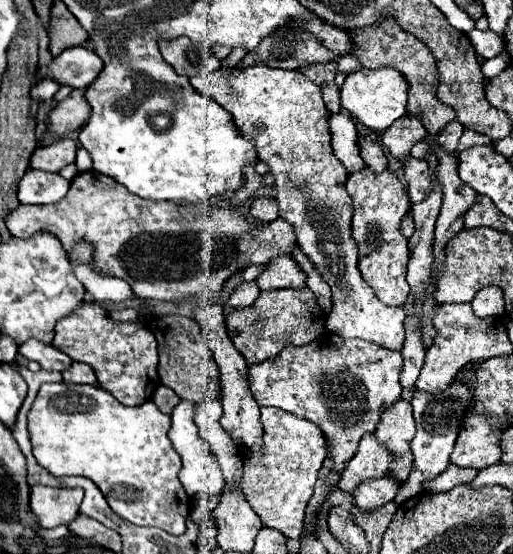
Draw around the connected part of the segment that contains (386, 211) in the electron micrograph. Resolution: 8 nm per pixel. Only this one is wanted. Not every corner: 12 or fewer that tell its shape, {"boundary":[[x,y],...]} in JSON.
{"boundary":[[390,169],[350,173],[360,273],[402,307],[408,193]]}

